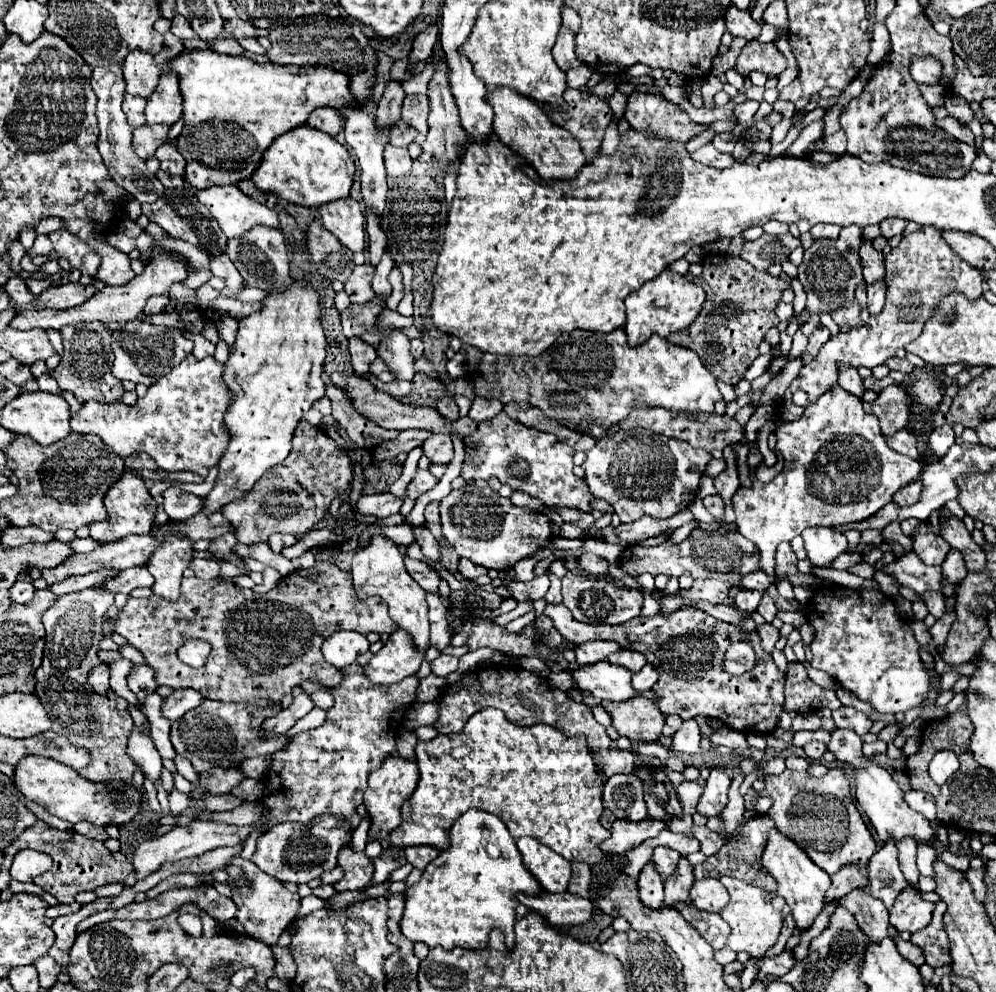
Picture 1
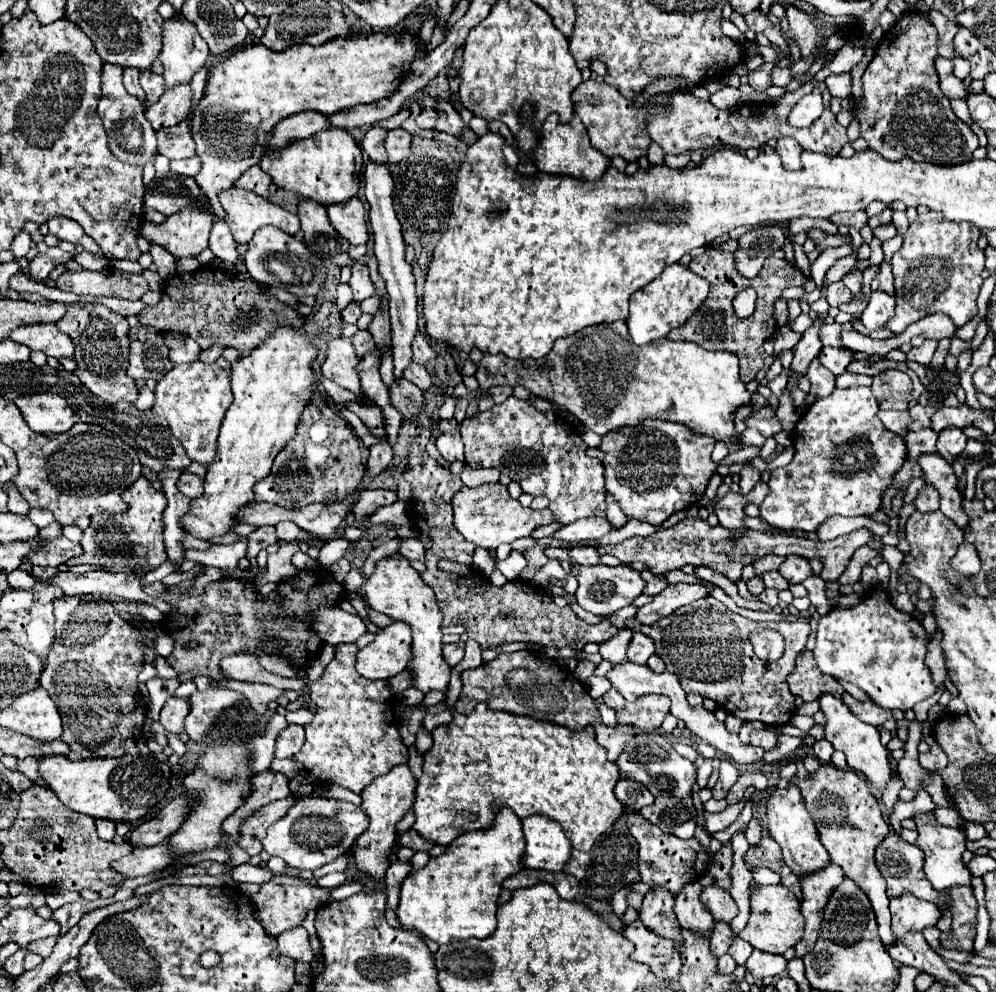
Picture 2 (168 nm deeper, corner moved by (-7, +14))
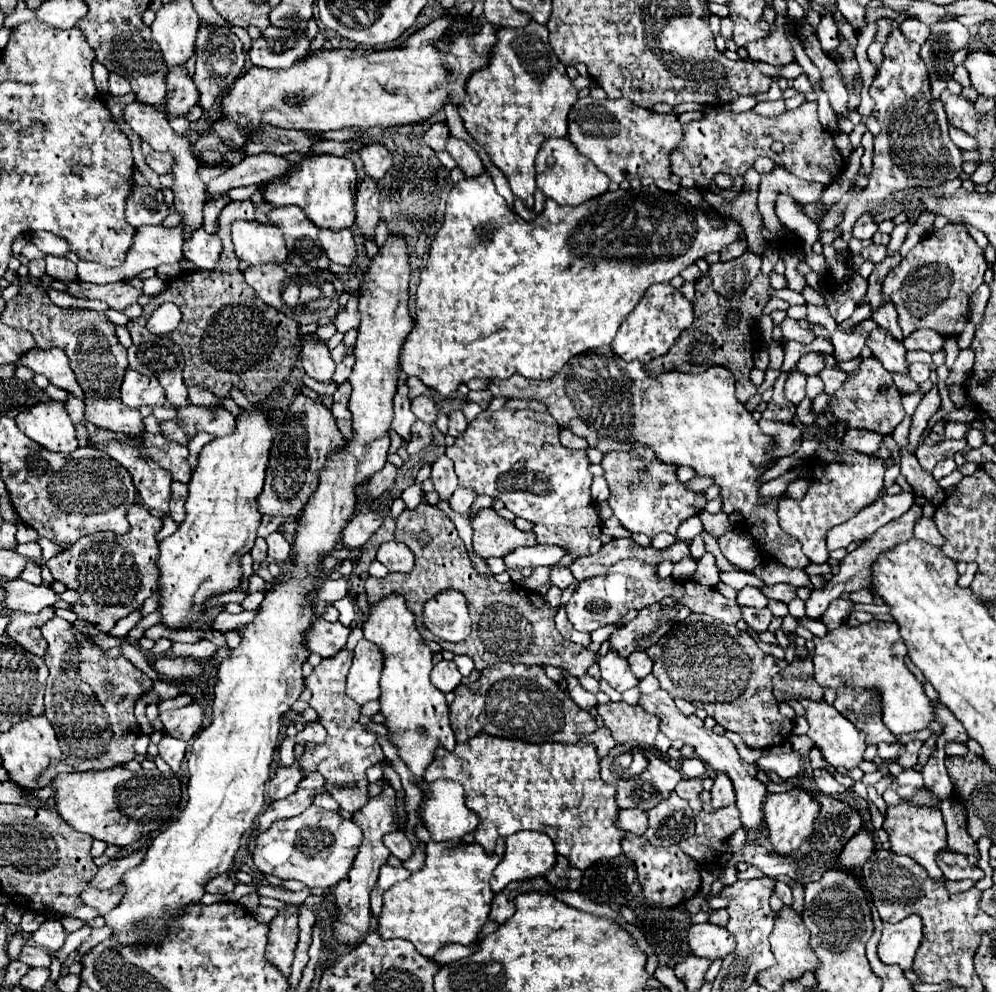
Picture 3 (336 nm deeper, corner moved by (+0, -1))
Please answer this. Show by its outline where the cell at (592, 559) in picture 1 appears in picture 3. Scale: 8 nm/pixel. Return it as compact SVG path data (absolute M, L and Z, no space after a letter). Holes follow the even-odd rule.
M556 566L554 570L552 570L552 574L550 574L550 580L552 580L552 584L554 586L558 586L560 590L566 590L572 582L574 582L574 576L572 576L572 572L568 572L568 568L564 568L564 566Z

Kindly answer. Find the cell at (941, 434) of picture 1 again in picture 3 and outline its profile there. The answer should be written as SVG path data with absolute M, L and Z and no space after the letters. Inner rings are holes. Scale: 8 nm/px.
M946 458L946 460L942 460L942 462L938 462L938 464L934 466L932 476L934 476L934 480L940 480L940 478L952 474L954 470L956 470L956 462L954 462L952 458Z

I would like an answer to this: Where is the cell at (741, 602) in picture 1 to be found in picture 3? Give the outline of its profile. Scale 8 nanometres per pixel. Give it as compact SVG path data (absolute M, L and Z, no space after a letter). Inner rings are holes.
M752 586L742 588L738 592L736 600L740 606L752 606L752 608L766 608L768 606L768 598L758 588L752 588Z

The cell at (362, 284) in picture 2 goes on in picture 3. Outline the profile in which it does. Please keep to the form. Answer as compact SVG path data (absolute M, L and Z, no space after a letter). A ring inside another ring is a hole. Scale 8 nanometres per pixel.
M350 296L346 308L334 318L334 326L338 332L346 334L352 328L358 328L360 316L358 316L358 296Z

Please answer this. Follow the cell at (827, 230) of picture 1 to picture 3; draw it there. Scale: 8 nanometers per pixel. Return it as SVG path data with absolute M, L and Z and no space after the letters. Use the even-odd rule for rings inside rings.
M862 214L862 216L856 220L854 228L852 228L852 232L854 232L854 238L858 238L858 240L872 238L876 230L878 230L878 224L874 222L872 214Z

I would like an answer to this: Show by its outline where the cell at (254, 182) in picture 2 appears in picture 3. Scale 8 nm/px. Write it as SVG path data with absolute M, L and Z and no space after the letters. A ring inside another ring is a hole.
M250 200L226 204L226 208L218 216L218 238L222 240L224 252L218 264L214 266L214 270L202 270L200 274L182 272L168 284L168 290L164 290L162 294L166 294L164 302L176 302L176 306L182 312L180 326L176 328L174 334L176 334L176 342L180 342L186 360L186 366L182 370L186 388L200 386L220 398L230 398L230 392L238 388L252 404L262 404L288 378L288 374L296 366L300 334L298 334L298 324L286 314L278 312L276 308L266 306L266 310L252 310L262 306L262 302L256 298L256 292L246 284L244 274L238 270L238 258L232 254L234 246L230 234L226 234L226 228L234 220L254 220L254 204Z

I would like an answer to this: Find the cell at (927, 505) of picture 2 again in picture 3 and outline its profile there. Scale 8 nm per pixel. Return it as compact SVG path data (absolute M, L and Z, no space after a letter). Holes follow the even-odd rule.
M922 518L922 522L914 528L914 536L924 540L924 542L928 542L928 544L932 544L932 546L938 546L938 548L944 542L944 536L938 532L936 524L932 522L932 518Z

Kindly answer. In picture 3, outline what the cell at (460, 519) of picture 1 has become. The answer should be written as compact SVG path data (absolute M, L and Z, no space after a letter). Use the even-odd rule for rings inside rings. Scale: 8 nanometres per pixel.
M486 508L474 514L474 550L480 558L506 556L518 546L534 546L536 536L532 532L522 532L514 522L500 518L494 508Z

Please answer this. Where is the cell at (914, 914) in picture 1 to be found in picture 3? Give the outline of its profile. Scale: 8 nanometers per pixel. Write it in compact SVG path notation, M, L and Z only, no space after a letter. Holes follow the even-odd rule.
M908 916L898 924L884 924L878 958L884 964L898 964L902 970L910 970L922 936L922 920L918 916Z

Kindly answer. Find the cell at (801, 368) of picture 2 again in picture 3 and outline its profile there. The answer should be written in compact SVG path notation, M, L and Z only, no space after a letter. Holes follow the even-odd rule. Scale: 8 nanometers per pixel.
M792 370L784 386L784 398L792 404L798 404L804 396L806 396L806 376L798 370Z

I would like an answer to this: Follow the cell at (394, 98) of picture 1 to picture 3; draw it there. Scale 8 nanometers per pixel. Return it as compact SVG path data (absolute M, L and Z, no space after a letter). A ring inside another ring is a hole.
M364 178L360 192L356 194L356 232L364 240L374 236L374 230L380 222L380 200L378 186L372 178Z

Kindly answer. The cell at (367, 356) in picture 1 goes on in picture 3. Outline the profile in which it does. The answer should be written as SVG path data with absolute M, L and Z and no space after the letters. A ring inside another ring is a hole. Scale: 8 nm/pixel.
M346 356L346 358L336 366L336 372L334 372L334 382L336 382L336 384L342 384L342 382L348 380L350 370L352 370L352 364L354 364L354 356Z

